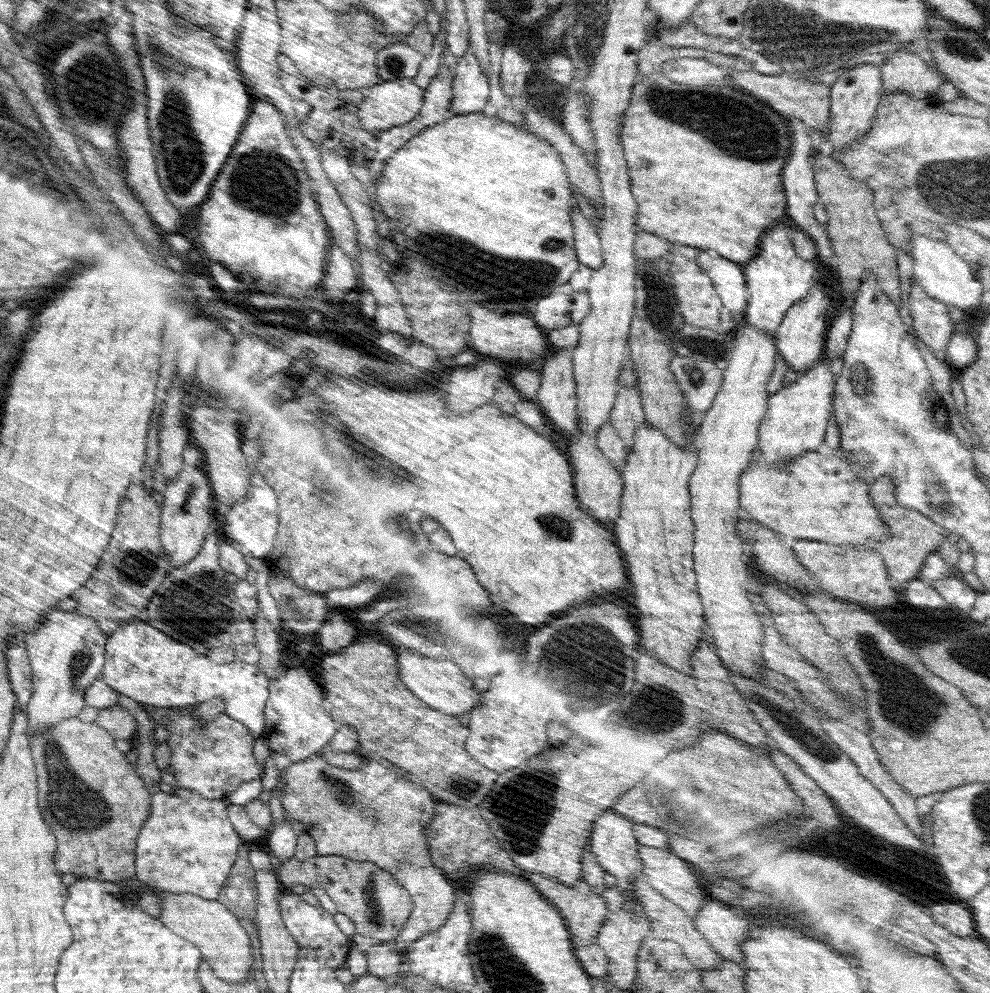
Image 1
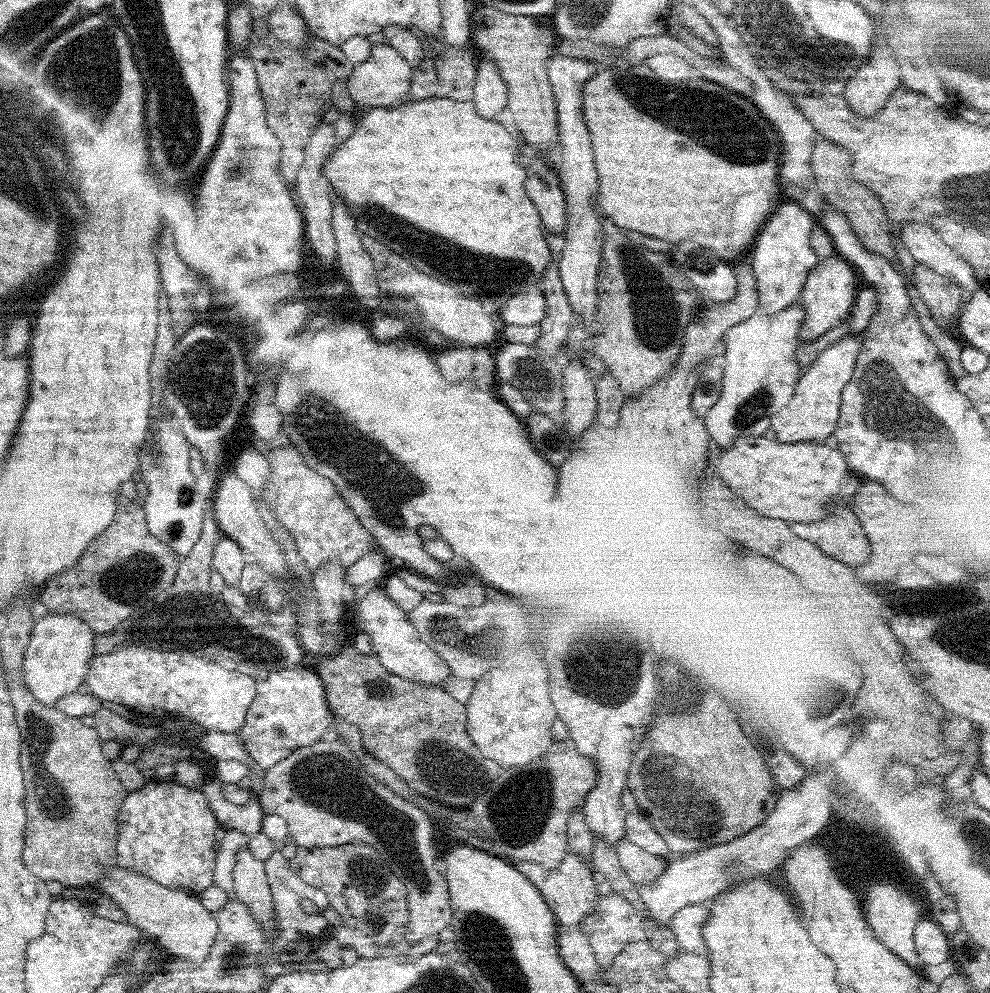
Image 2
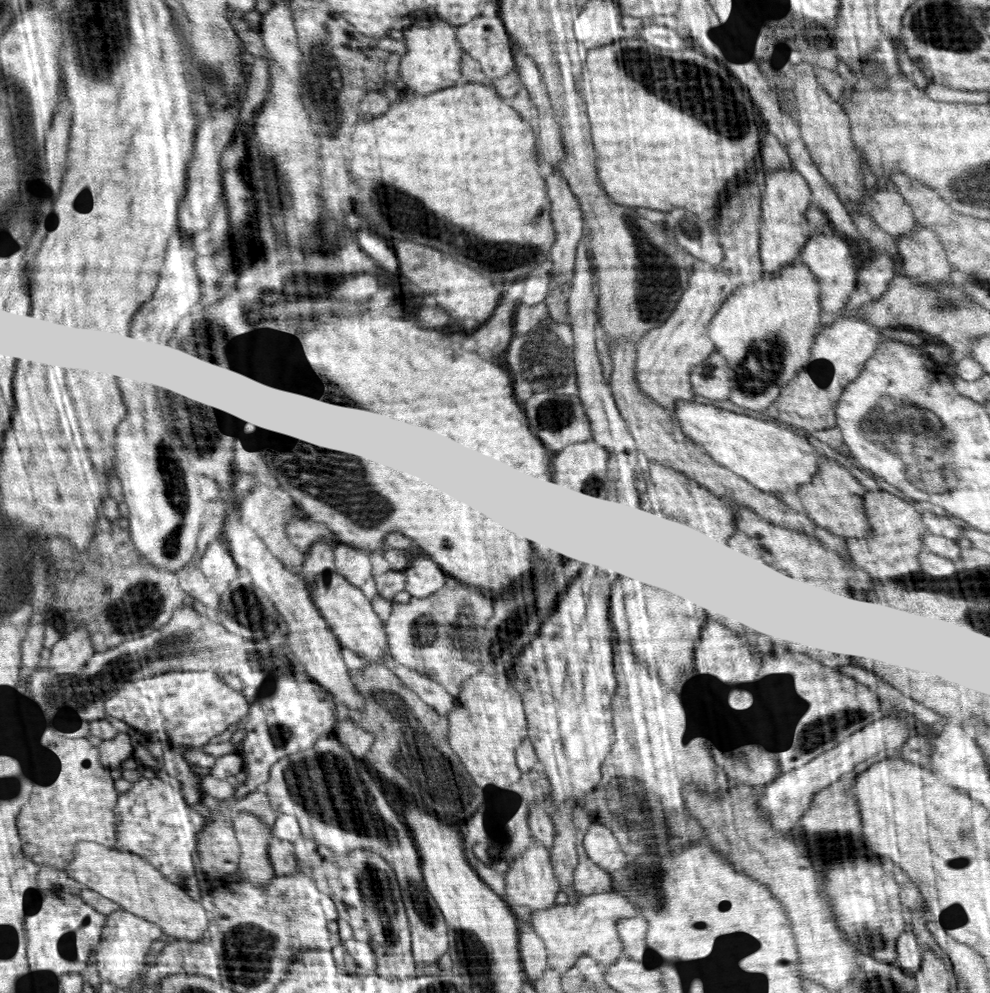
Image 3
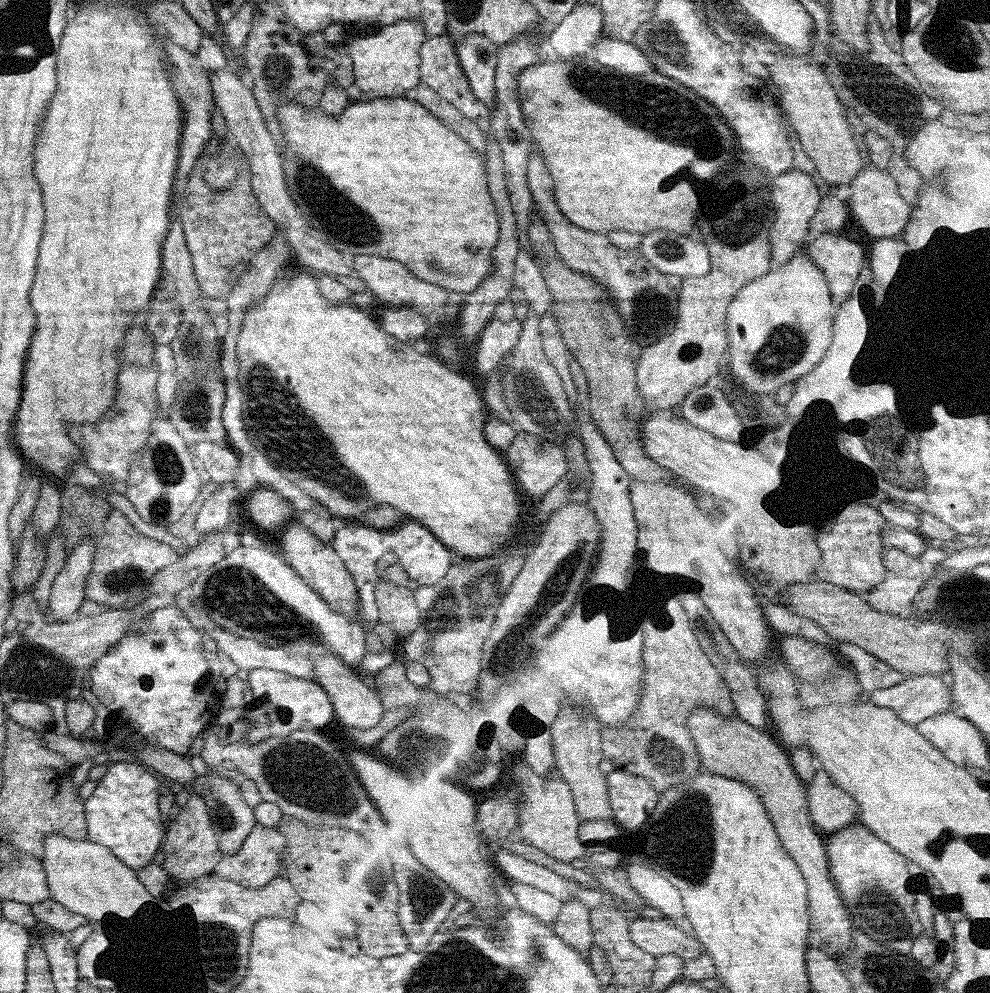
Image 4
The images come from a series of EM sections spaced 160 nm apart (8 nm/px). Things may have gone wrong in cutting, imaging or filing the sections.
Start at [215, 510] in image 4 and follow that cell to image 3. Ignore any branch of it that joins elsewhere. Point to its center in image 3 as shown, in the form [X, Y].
[217, 564]

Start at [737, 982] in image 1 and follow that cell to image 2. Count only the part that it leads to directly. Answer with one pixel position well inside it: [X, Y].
[691, 972]

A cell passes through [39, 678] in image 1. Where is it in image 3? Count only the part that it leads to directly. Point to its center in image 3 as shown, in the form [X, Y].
[73, 652]

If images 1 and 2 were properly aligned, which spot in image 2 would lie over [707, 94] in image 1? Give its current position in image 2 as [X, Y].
[708, 97]

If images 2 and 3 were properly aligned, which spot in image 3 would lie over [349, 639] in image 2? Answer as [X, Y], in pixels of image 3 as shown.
[335, 644]

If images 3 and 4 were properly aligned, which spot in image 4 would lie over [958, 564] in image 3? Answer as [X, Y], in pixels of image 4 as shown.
[938, 572]

